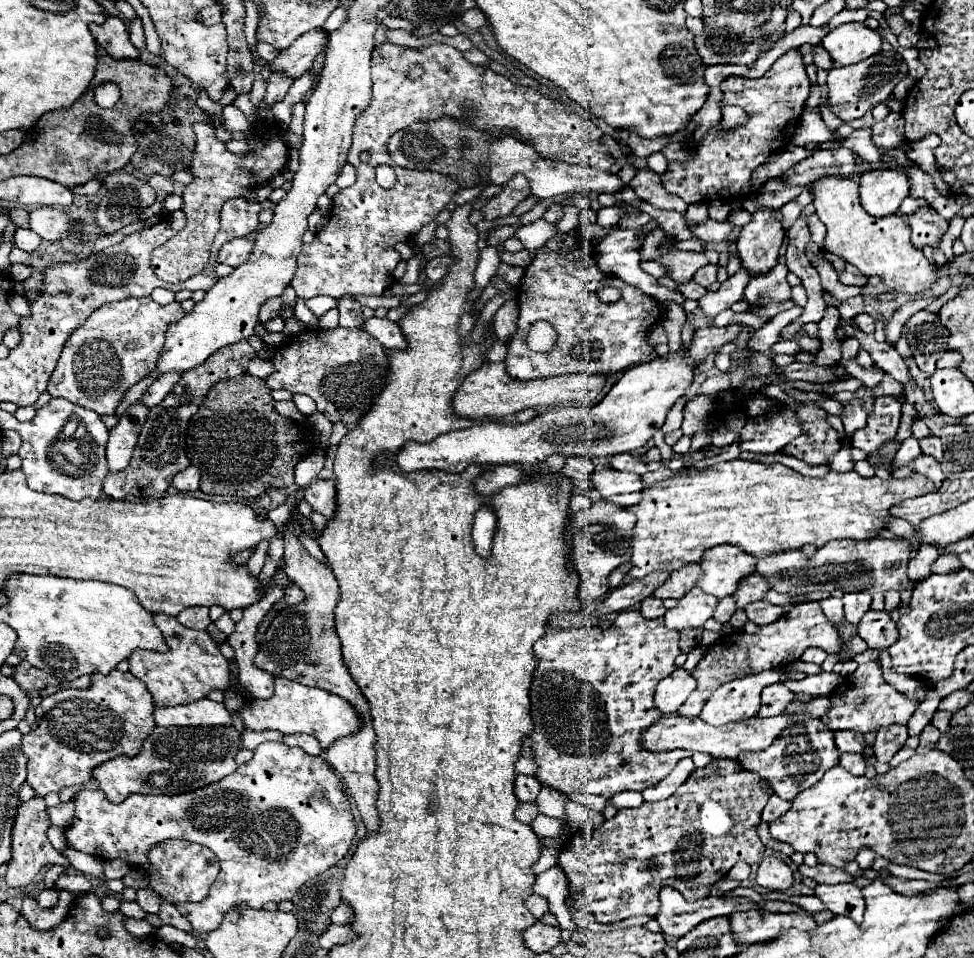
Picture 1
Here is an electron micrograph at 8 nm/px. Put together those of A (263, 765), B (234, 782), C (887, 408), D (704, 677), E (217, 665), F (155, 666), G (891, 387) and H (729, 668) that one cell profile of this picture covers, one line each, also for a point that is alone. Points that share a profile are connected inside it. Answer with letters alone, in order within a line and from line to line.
A B
C
D H
E F
G

